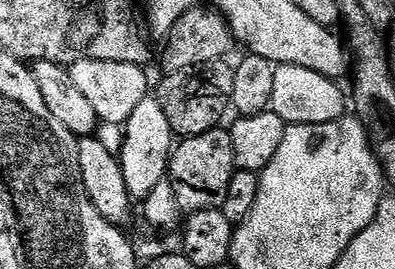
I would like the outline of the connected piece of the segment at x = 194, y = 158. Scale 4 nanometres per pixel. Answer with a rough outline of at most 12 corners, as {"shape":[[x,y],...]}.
{"shape":[[218,126],[184,137],[167,177],[179,208],[220,208],[238,167]]}

